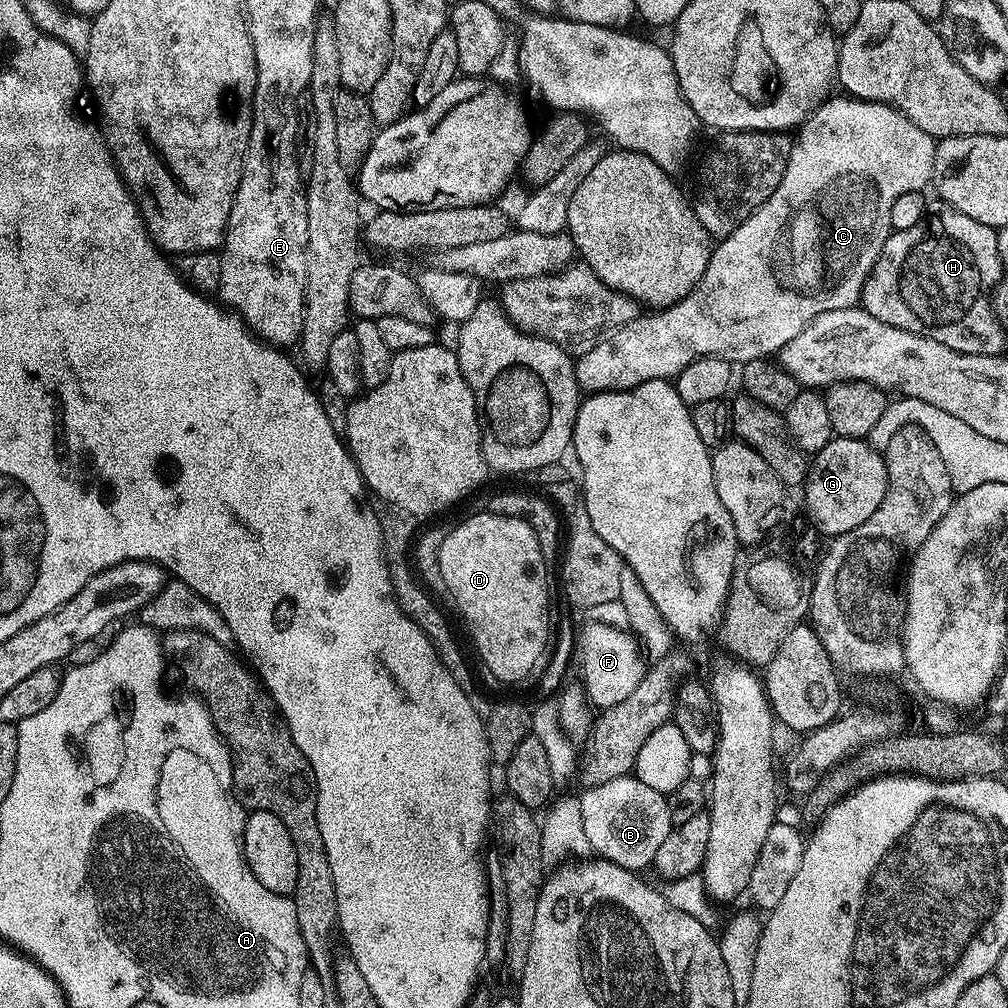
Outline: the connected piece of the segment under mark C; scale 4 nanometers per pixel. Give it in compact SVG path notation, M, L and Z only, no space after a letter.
M855 98L836 99L825 100L824 105L817 112L812 113L803 124L799 125L798 131L795 133L797 136L794 136L792 153L788 156L786 174L782 174L782 182L774 190L774 194L770 194L770 198L766 198L766 202L762 202L762 206L758 206L758 210L754 210L754 214L750 218L746 218L746 222L742 222L742 226L738 226L738 230L734 230L734 234L730 234L725 240L719 241L713 247L712 257L706 266L706 274L702 274L694 291L678 303L648 314L652 316L641 314L623 324L622 327L612 329L603 338L597 340L590 351L582 354L575 361L576 380L585 393L621 392L622 390L630 390L634 386L642 386L642 382L650 382L651 380L671 381L680 372L686 370L692 362L696 359L702 359L704 356L720 356L731 362L772 358L779 353L781 348L784 348L786 342L790 342L790 338L797 336L816 316L826 314L830 310L855 308L861 303L866 278L872 273L874 262L878 262L878 258L882 254L882 246L886 246L888 237L893 233L890 209L901 194L924 192L931 185L934 150L937 141L930 134L926 134L926 130L922 130L917 124L912 123L904 113L897 112L891 104L878 104L874 100Z

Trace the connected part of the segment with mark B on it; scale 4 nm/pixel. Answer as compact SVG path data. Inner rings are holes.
M634 774L619 776L610 782L593 784L583 789L578 799L582 806L582 830L586 830L586 842L589 849L599 859L609 860L612 864L622 866L626 870L639 873L640 868L648 868L652 863L654 854L658 854L658 846L666 842L666 838L672 833L672 815L668 809L668 796L652 787L646 786L646 782L639 780Z

